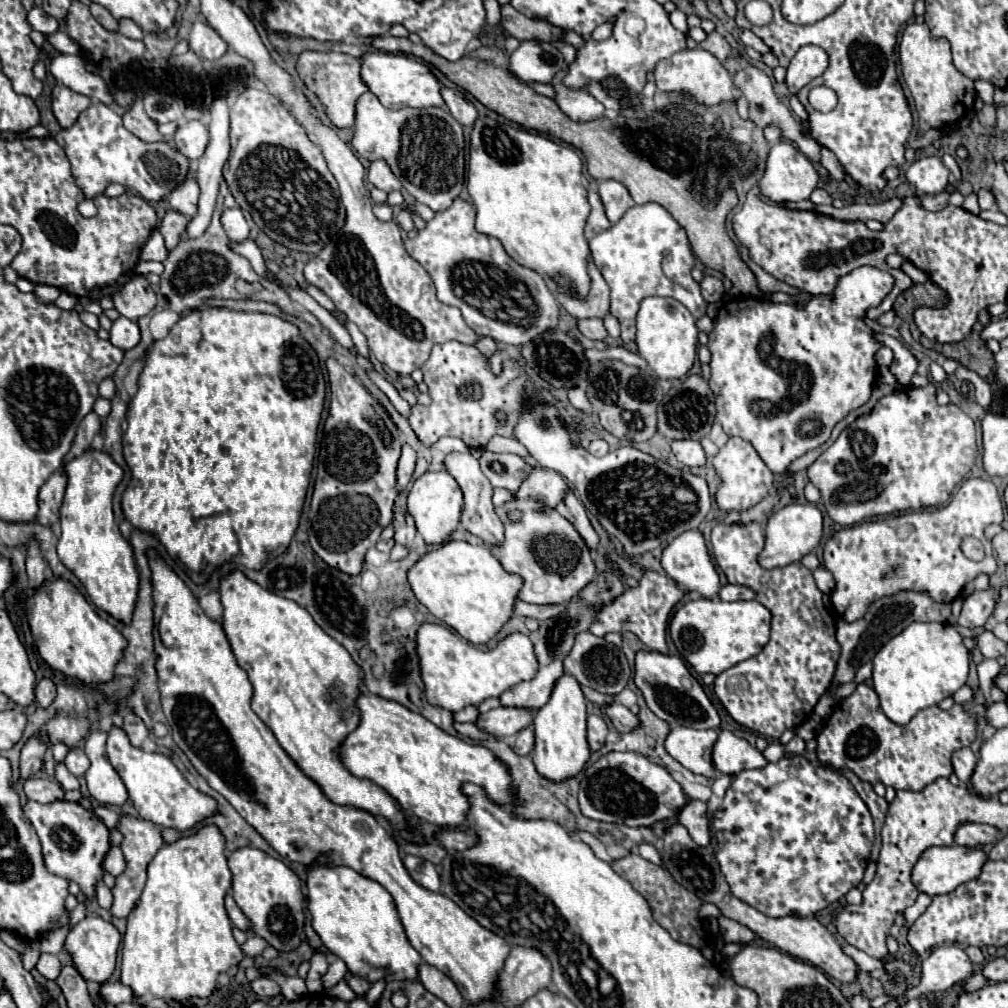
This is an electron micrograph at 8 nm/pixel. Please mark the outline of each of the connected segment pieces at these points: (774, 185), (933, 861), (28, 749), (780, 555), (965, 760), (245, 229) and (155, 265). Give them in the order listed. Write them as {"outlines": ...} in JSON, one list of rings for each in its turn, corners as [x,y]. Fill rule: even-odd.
{"outlines":[[[[780,141],[776,145],[772,145],[768,159],[766,159],[766,171],[760,179],[760,191],[764,197],[768,197],[774,203],[788,203],[788,201],[802,201],[808,199],[810,193],[816,189],[820,177],[814,169],[814,165],[810,163],[810,159],[806,155],[802,155],[792,143],[788,141]]],[[[958,845],[932,847],[932,849],[926,849],[926,853],[922,853],[922,857],[918,859],[914,873],[912,873],[912,881],[922,893],[932,895],[932,897],[950,893],[958,885],[976,879],[982,873],[982,867],[986,861],[988,861],[988,855],[980,847],[958,847]]],[[[34,735],[22,749],[22,759],[20,759],[20,779],[32,779],[42,769],[42,759],[46,753],[46,743]]],[[[790,503],[768,517],[764,539],[766,539],[764,549],[758,555],[758,563],[764,569],[784,567],[788,563],[800,561],[804,555],[816,549],[822,539],[822,513],[812,503]]],[[[970,747],[960,749],[960,751],[954,753],[954,757],[952,757],[954,773],[956,773],[958,779],[960,779],[962,783],[966,783],[966,785],[970,783],[970,777],[972,777],[972,773],[974,773],[974,769],[976,769],[976,763],[978,763],[978,757],[972,753]]],[[[226,209],[222,213],[222,227],[228,235],[230,241],[234,243],[242,243],[248,239],[250,235],[250,229],[254,226],[248,211],[242,211],[242,209]]],[[[140,261],[138,267],[136,267],[136,273],[142,273],[142,275],[148,275],[148,273],[162,273],[164,271],[164,265],[160,261]]]]}

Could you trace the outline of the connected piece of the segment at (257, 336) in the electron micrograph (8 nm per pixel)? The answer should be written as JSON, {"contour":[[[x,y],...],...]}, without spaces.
{"contour":[[[202,307],[184,317],[170,329],[168,337],[152,345],[152,353],[140,375],[140,389],[128,407],[128,429],[124,433],[124,459],[132,469],[132,481],[122,495],[124,517],[140,531],[152,533],[164,545],[170,557],[178,557],[194,575],[202,575],[204,567],[222,563],[238,563],[260,571],[268,559],[284,553],[298,529],[298,519],[304,507],[310,485],[314,445],[324,409],[324,377],[314,349],[300,337],[298,327],[266,313],[238,313],[216,307]]]}

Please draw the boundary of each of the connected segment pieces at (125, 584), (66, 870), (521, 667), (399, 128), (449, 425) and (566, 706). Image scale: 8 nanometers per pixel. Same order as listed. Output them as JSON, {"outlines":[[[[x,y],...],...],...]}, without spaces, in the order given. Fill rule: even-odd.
{"outlines":[[[[86,449],[82,455],[64,463],[64,475],[68,483],[60,507],[62,535],[58,539],[58,557],[80,579],[96,607],[126,621],[138,595],[138,571],[134,569],[132,547],[120,535],[112,513],[112,495],[124,471],[108,453]]],[[[28,801],[22,811],[36,829],[46,869],[58,877],[76,881],[88,899],[94,897],[96,881],[102,879],[102,861],[110,849],[110,833],[106,825],[94,817],[92,811],[84,809],[80,803],[70,801],[54,801],[46,805]]],[[[424,623],[418,629],[418,655],[422,665],[422,679],[426,685],[426,699],[430,705],[460,711],[468,705],[478,705],[488,697],[500,697],[512,685],[530,681],[538,671],[538,659],[530,637],[522,633],[508,635],[494,649],[484,651],[478,645],[462,641],[456,633],[442,625]]],[[[366,91],[356,103],[352,147],[368,161],[384,159],[402,187],[432,211],[448,209],[464,185],[464,133],[448,109],[386,109]]],[[[446,341],[442,345],[434,345],[428,361],[422,365],[422,373],[432,403],[428,407],[412,407],[408,421],[426,447],[444,435],[460,437],[472,449],[484,449],[494,435],[512,437],[518,409],[522,409],[522,399],[526,397],[526,393],[522,393],[522,385],[530,383],[516,361],[504,361],[500,377],[494,377],[488,361],[482,361],[482,357],[478,357],[470,345]],[[498,411],[506,413],[504,423],[496,419]]],[[[564,673],[552,689],[548,703],[536,711],[534,715],[534,765],[540,775],[552,781],[564,781],[580,773],[584,763],[590,757],[588,741],[586,741],[586,699],[580,689],[580,683]]]]}

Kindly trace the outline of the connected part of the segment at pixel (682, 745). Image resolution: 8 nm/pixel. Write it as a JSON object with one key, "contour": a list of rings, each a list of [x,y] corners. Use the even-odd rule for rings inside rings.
{"contour":[[[674,727],[670,731],[670,737],[666,739],[666,751],[674,759],[678,759],[688,771],[714,779],[718,775],[712,763],[712,747],[716,739],[718,733],[712,729],[698,731],[698,729]]]}

